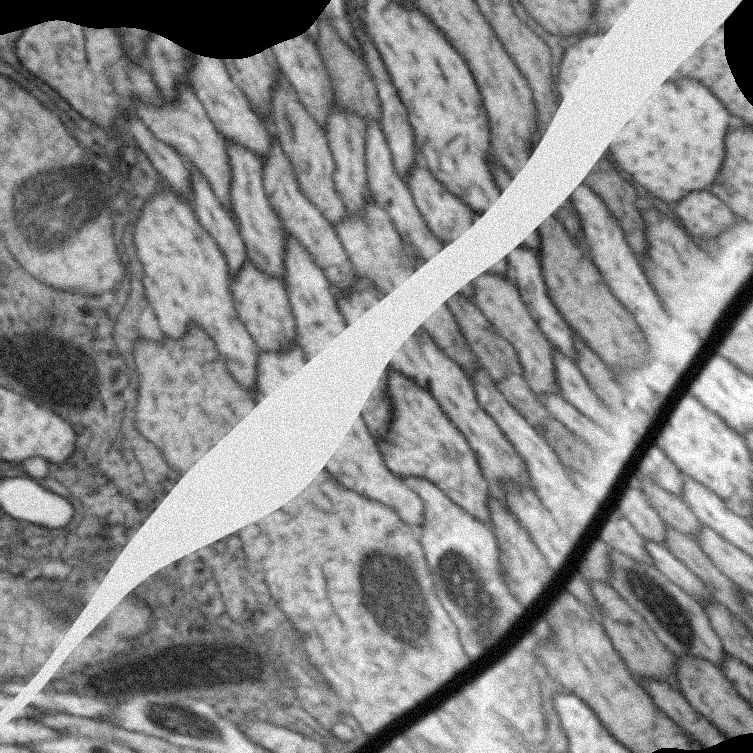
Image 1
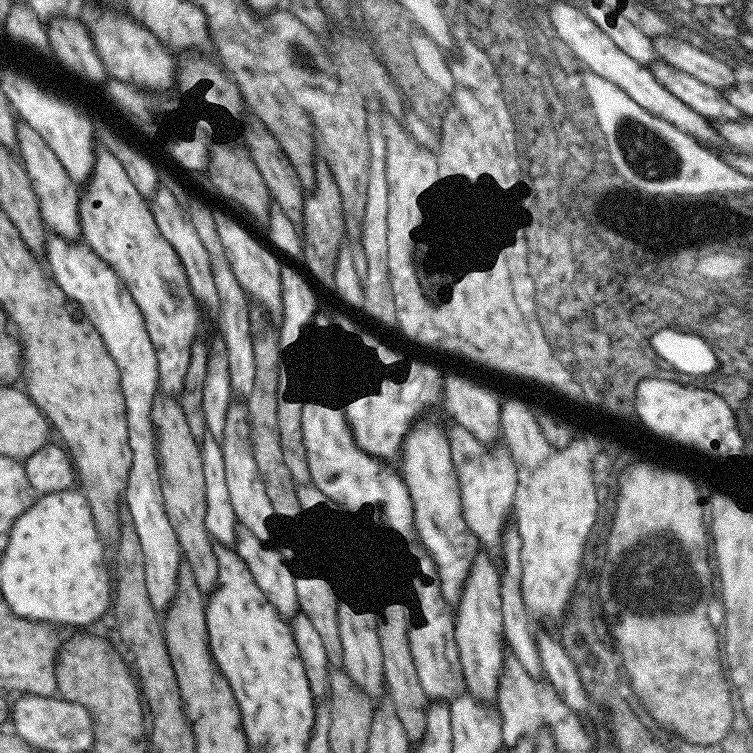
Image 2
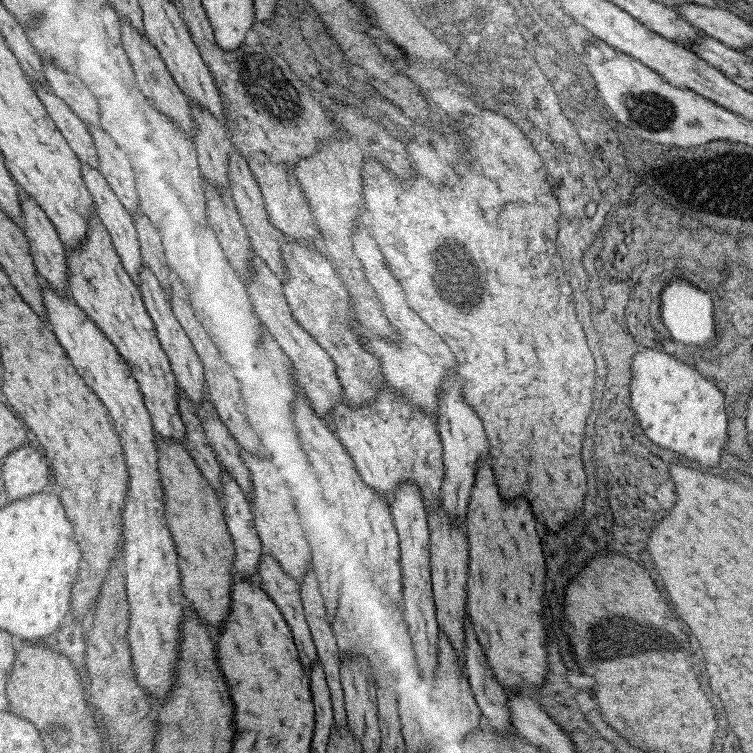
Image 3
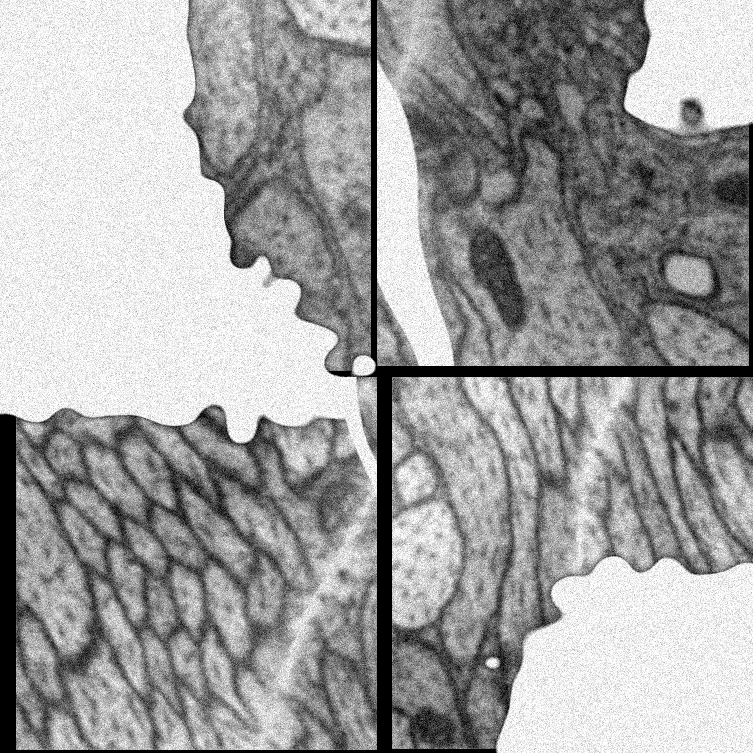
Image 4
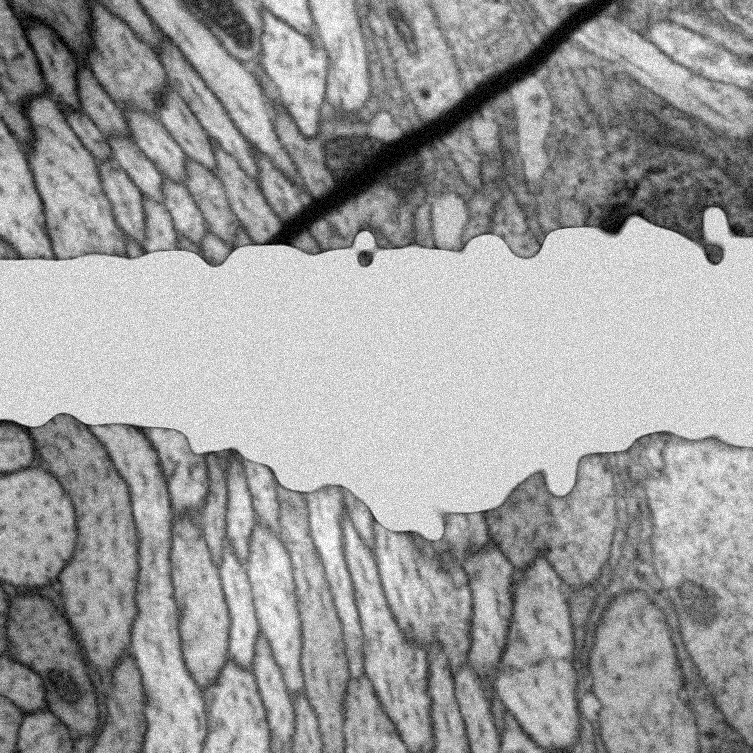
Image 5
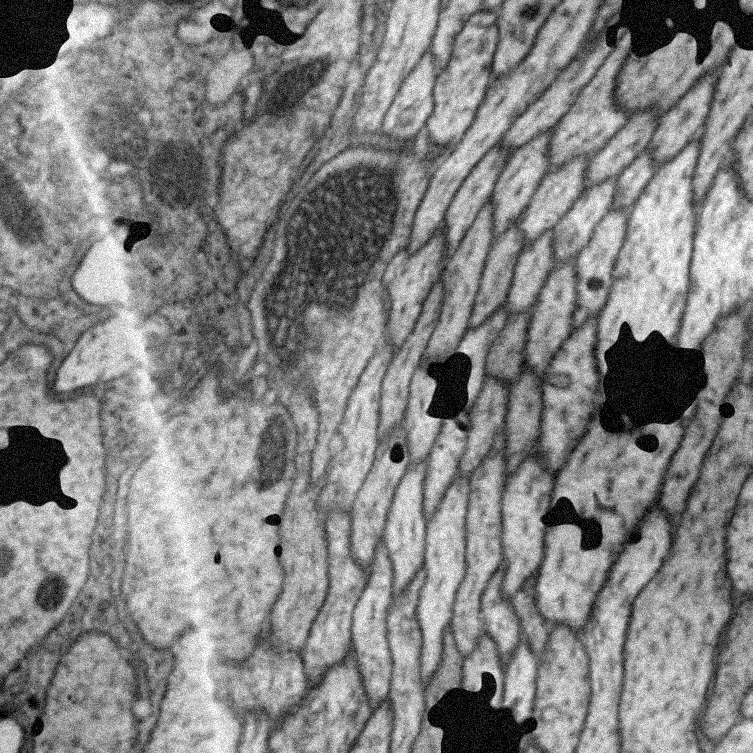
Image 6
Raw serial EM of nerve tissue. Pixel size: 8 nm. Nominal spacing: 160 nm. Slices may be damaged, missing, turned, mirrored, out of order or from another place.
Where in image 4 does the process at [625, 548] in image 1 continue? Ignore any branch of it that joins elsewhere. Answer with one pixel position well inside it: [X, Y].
[219, 670]

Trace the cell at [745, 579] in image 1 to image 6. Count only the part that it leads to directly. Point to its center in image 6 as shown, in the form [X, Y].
[550, 325]

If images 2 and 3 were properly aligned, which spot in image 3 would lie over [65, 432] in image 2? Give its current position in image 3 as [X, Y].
[47, 443]

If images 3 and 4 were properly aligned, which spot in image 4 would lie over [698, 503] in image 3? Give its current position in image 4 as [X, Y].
[366, 95]

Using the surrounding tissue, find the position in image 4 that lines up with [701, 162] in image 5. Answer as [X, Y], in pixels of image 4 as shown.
[715, 151]

